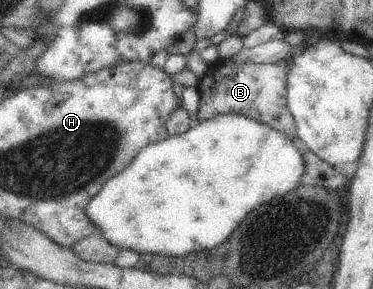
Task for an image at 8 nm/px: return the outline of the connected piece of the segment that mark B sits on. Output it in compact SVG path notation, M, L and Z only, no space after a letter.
M284 62L254 63L226 69L212 65L208 73L200 79L203 101L199 120L210 120L221 114L241 114L280 129L294 141L299 141L299 131L288 102L290 73L291 64Z

